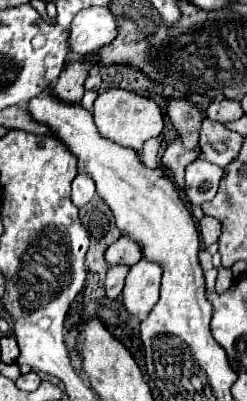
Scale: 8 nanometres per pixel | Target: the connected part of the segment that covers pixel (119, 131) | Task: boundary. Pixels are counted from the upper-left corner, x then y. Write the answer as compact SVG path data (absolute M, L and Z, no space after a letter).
M108 89L108 91L100 93L98 99L94 101L92 115L94 115L94 123L96 123L98 131L104 137L116 141L118 145L134 149L140 159L142 159L142 145L148 139L158 137L164 129L162 109L152 99L132 93L132 91L124 91L124 89Z

